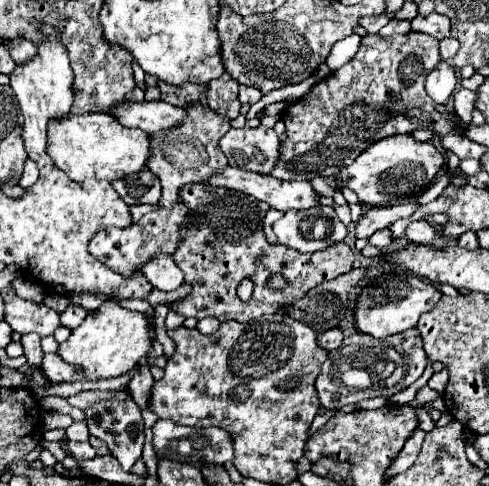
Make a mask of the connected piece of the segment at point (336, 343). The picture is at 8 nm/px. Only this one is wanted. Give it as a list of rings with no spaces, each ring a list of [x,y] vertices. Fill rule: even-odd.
[[[331,328],[331,330],[327,330],[327,332],[317,334],[317,338],[319,338],[319,346],[321,346],[321,348],[325,348],[327,352],[333,352],[333,350],[337,350],[337,348],[341,346],[341,342],[343,342],[343,332],[341,332],[339,328]]]

